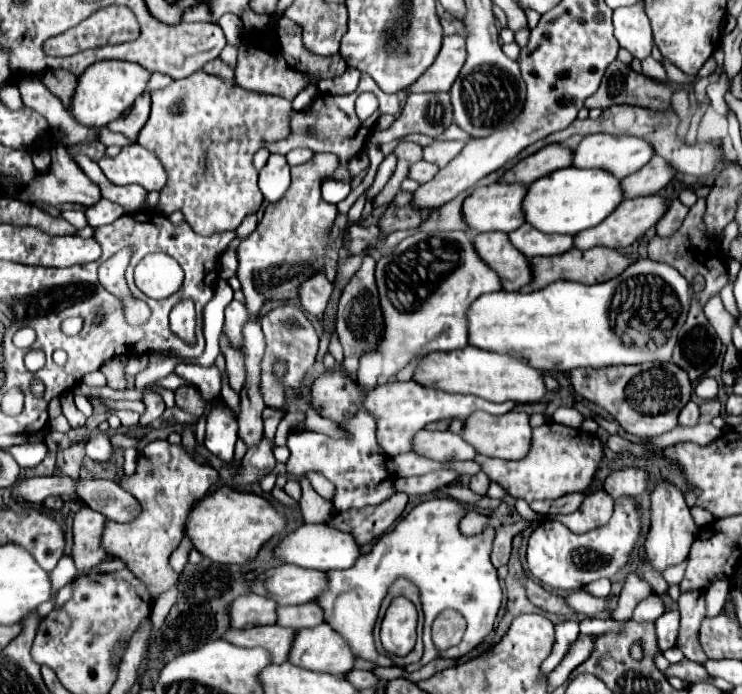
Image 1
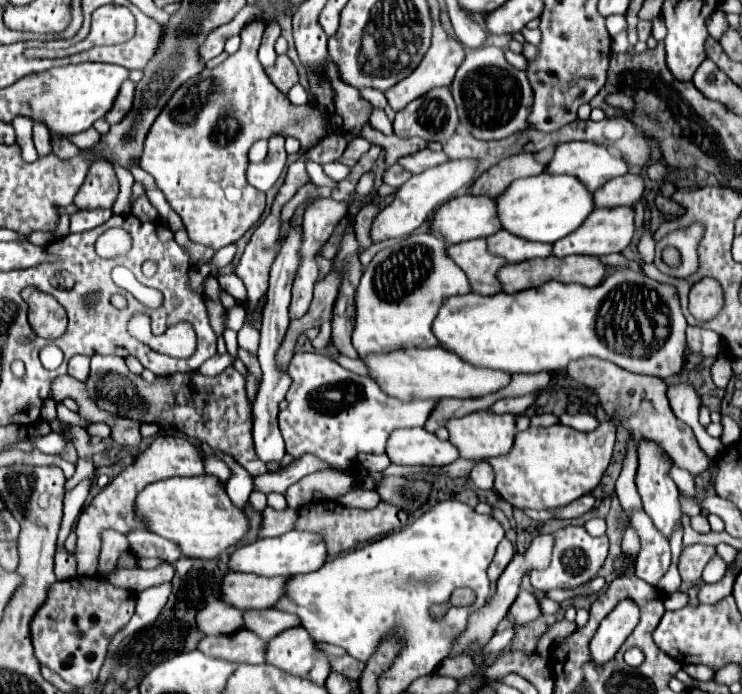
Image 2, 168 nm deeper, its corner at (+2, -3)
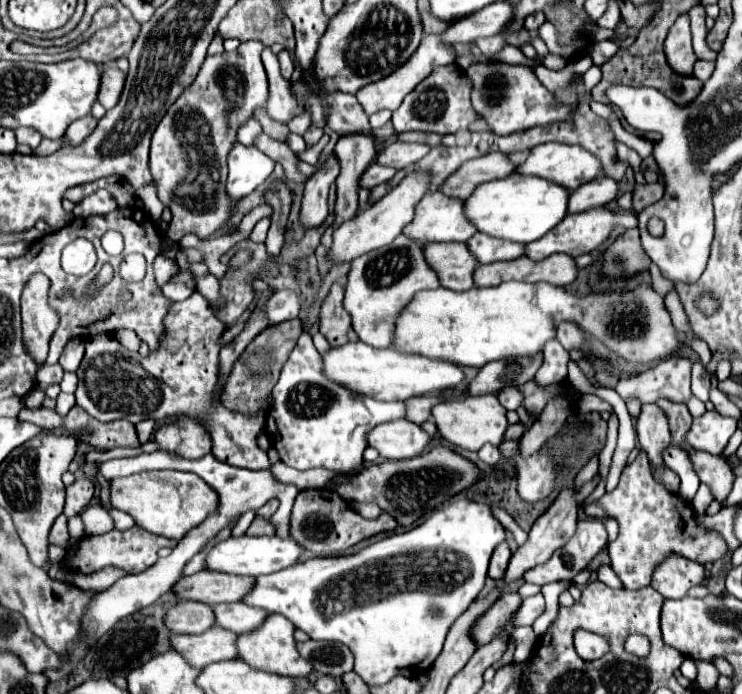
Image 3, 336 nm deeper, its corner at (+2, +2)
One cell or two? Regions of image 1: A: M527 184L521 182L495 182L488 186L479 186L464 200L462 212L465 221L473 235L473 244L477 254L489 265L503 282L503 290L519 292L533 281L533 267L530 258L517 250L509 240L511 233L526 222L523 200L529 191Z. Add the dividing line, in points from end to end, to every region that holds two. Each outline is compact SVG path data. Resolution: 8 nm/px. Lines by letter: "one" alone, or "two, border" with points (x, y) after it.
A: two, border (474, 233), (493, 230), (507, 233)

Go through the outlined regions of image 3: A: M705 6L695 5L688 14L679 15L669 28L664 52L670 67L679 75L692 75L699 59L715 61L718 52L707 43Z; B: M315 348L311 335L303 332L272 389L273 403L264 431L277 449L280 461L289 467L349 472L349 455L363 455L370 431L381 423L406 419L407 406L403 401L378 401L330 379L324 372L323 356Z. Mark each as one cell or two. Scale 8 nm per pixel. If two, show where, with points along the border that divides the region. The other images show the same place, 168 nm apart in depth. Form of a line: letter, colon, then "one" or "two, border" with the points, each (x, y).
A: two, border (688, 14), (691, 45), (697, 60)
B: one

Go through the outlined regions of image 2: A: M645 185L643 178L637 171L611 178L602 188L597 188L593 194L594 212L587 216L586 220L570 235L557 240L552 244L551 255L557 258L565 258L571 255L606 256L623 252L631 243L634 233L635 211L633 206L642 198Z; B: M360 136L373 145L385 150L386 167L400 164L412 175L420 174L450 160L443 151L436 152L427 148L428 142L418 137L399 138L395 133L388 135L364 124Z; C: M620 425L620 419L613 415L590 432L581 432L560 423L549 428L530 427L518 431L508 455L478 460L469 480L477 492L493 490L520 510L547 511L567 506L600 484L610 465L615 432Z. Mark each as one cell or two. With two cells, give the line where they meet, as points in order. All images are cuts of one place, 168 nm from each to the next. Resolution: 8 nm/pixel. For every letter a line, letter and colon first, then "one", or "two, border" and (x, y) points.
A: two, border (632, 207), (630, 205), (617, 205), (594, 209)
B: two, border (426, 147), (404, 155), (395, 162)
C: two, border (484, 461), (491, 466), (493, 472), (493, 489)

